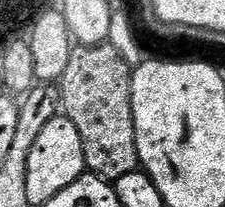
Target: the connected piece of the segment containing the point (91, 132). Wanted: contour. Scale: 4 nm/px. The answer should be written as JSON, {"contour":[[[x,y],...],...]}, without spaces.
{"contour":[[[110,43],[100,46],[74,45],[71,60],[59,83],[61,110],[75,124],[83,139],[85,169],[112,184],[119,176],[139,169],[139,152],[135,144],[135,116],[131,108],[133,70],[127,60]]]}

